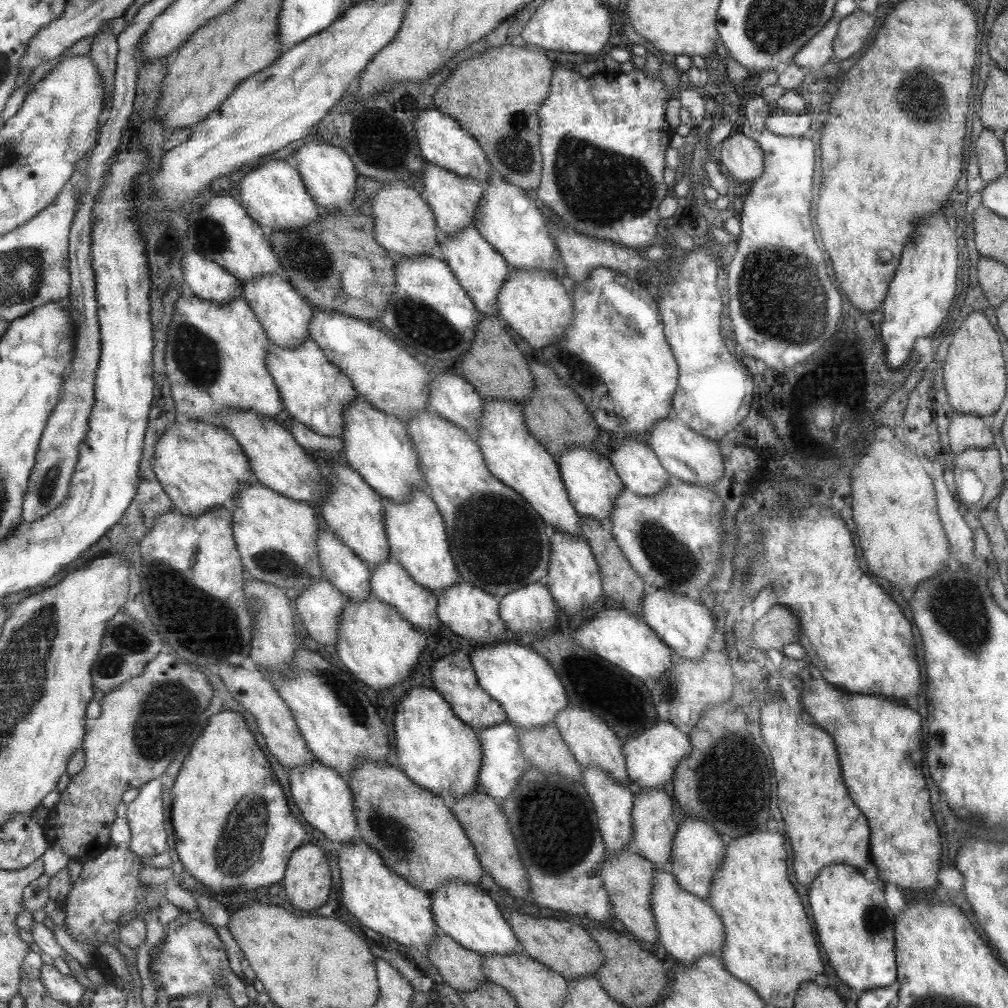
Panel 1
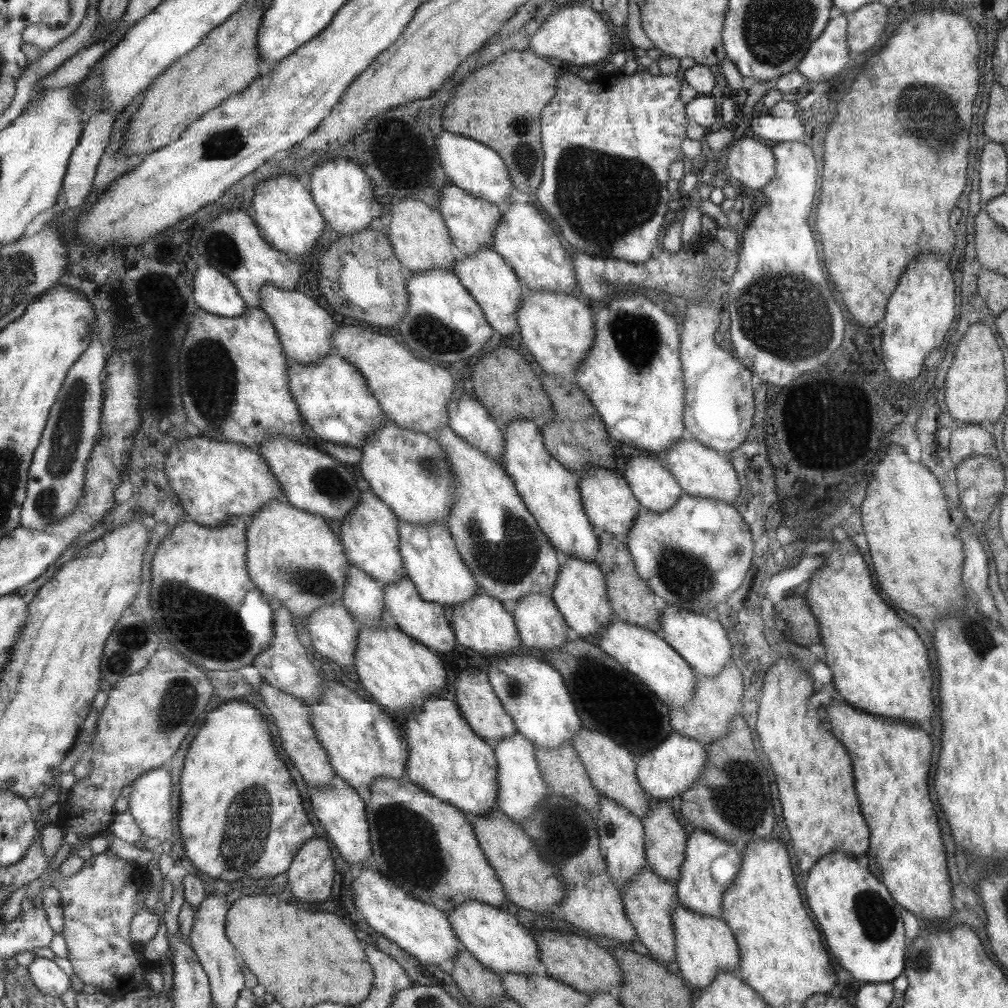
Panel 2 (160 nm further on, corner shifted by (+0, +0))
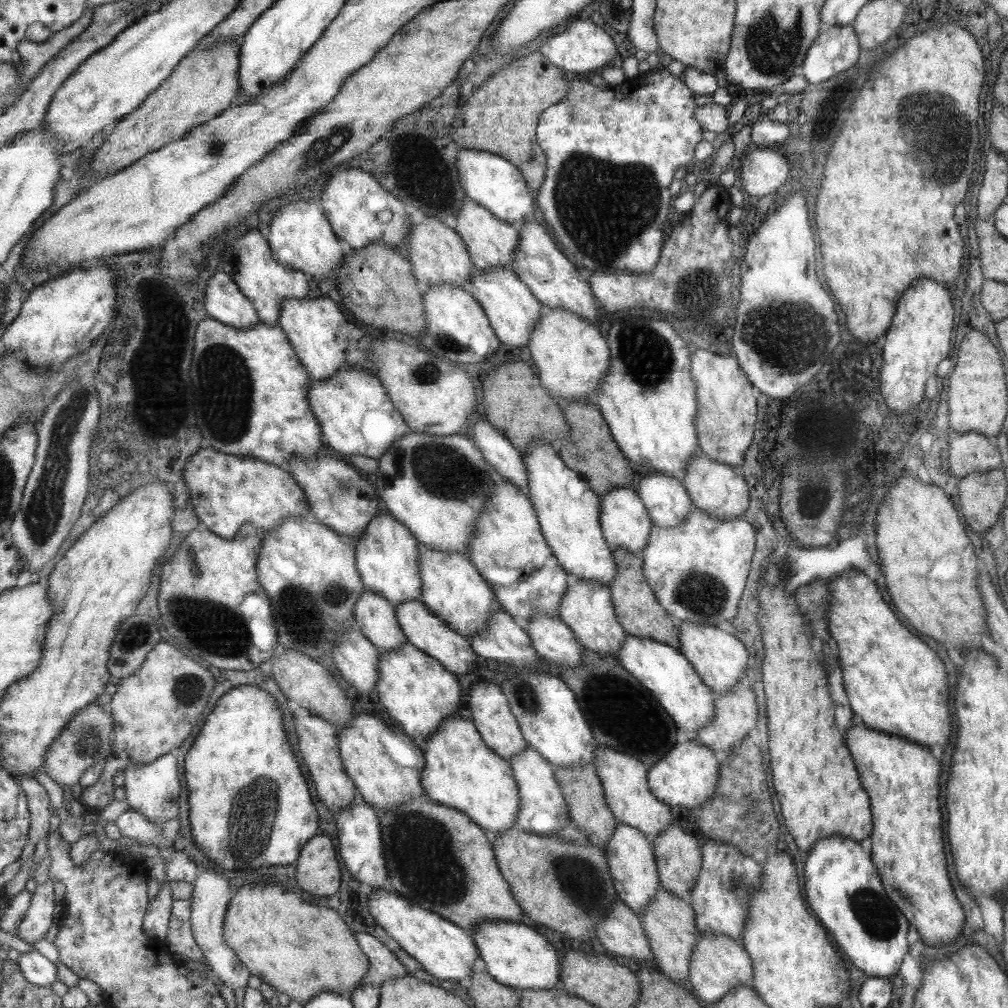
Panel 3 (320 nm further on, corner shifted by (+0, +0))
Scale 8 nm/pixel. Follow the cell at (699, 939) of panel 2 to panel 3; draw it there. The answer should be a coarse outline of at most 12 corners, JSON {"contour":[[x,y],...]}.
{"contour":[[704,936],[686,984],[703,1004],[749,986],[752,959],[739,941]]}

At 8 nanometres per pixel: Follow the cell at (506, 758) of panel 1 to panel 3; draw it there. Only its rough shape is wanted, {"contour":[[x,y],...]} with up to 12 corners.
{"contour":[[526,747],[511,760],[515,826],[555,835],[571,819],[555,767]]}

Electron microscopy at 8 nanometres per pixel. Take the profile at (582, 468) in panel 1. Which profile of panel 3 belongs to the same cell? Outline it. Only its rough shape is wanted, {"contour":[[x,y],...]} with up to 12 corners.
{"contour":[[633,488],[601,497],[600,523],[612,550],[641,554],[653,524]]}

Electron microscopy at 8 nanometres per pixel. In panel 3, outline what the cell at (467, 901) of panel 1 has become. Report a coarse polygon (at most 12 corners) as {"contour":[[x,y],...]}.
{"contour":[[523,923],[471,932],[482,967],[516,991],[559,982],[553,946]]}

